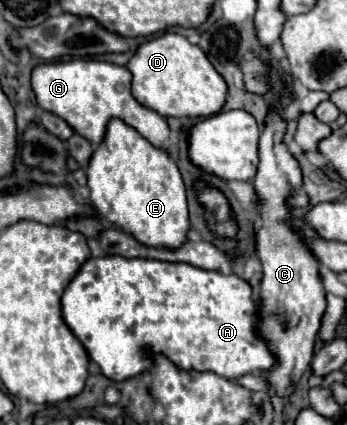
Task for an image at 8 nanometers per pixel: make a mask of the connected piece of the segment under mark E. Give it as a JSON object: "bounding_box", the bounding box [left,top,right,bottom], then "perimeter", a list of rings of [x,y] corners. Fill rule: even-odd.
{"bounding_box":[86,119,190,249],"perimeter":[[[110,119],[102,143],[94,147],[86,169],[90,201],[100,217],[124,229],[144,245],[178,249],[190,229],[186,187],[176,161],[166,149],[154,147],[134,127]]]}

